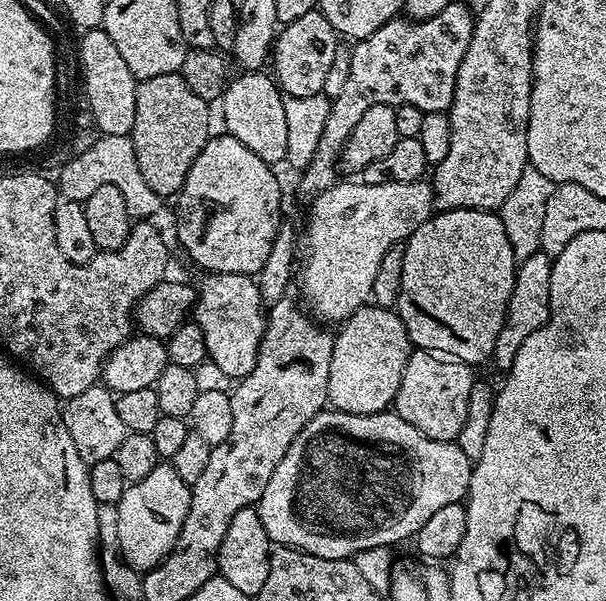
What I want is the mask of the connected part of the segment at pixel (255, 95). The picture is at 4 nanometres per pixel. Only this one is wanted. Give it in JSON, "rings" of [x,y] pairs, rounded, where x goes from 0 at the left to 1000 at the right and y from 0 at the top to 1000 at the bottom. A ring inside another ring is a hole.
{"rings":[[[436,116],[386,123],[373,136],[371,156],[361,166],[365,191],[371,196],[370,216],[381,228],[388,228],[388,235],[408,241],[408,248],[414,248],[414,255],[421,255],[421,261],[427,261],[434,270],[446,275],[457,275],[457,270],[462,273],[474,255],[474,195],[467,188],[469,166],[470,158],[449,123]]]}

